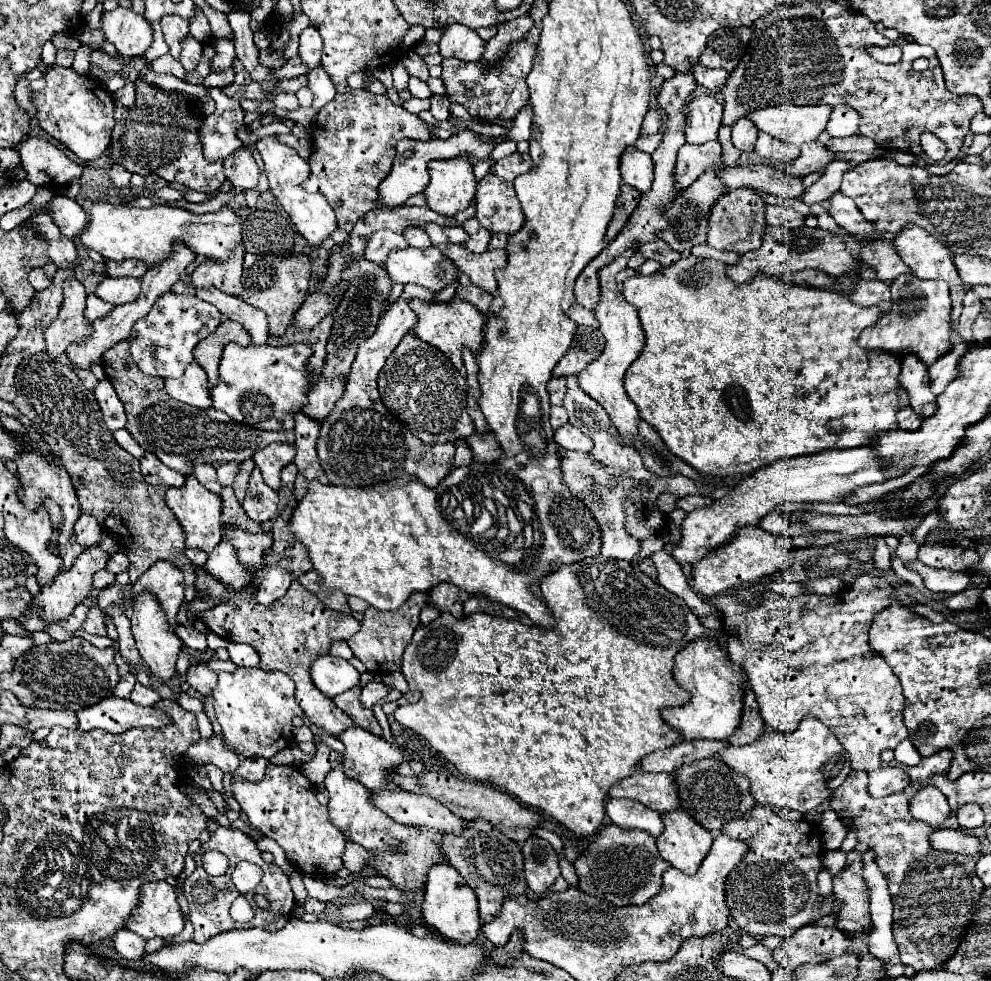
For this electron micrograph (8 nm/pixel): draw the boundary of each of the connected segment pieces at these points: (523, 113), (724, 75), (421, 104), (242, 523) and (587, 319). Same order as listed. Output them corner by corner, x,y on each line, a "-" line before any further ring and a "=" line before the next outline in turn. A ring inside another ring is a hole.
524,106
518,112
518,116
512,120
512,126
510,126
506,138
512,140
512,142
530,140
530,136
532,136
532,118
534,118
534,108
=
696,64
692,68
692,74
694,74
696,82
700,86
704,86
704,88
720,88
720,86
726,84
726,80
730,76
726,70
710,70
710,68
702,66
702,64
=
411,98
403,101
402,107
410,113
419,114
423,110
430,109
430,99
=
224,486
222,492
220,492
220,498
222,498
222,522
224,522
224,524
234,522
234,524
238,524
240,528
244,528
244,530
248,530
248,532
254,532
254,534
262,530
258,522
254,522
254,520
250,520
250,518
246,516
246,512
242,510
242,506
238,504
238,500
236,500
236,496
234,496
232,486
=
574,304
574,306
568,310
568,316
570,316
576,324
590,326
590,328
598,328
598,320
596,320
596,316
594,316
590,310
582,308
580,304

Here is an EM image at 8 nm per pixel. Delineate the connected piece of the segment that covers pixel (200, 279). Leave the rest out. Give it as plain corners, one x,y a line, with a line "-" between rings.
238,246
238,252
230,256
226,264
210,264
204,262
200,264
192,276
190,276
190,286
194,288
218,288
224,294
240,298
244,294
244,286
240,282
242,276
242,256
244,256
244,246

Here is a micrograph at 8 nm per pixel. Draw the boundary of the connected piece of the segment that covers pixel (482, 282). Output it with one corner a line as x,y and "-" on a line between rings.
442,244
442,246
437,247
442,250
444,256
448,256
460,268
460,272
468,274
474,284
478,284
486,292
496,292
498,284
494,278
494,270
506,266
506,262
508,262
506,250
472,254
472,252
466,252
466,248
460,248
458,244
456,246

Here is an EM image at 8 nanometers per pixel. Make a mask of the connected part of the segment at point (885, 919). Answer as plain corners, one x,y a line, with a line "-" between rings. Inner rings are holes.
866,852
864,860
864,880
870,890
870,942
868,950
880,960
900,960
898,946
892,938
892,900
886,886
886,878
874,864
874,852

